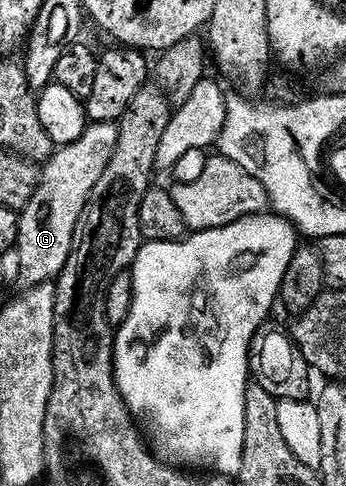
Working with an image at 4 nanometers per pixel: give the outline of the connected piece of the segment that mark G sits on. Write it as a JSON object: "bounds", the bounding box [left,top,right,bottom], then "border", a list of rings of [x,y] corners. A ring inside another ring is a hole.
{"bounds":[19,122,120,283],"border":[[[97,122],[88,125],[87,131],[77,140],[68,146],[60,146],[55,153],[51,155],[49,161],[42,167],[39,190],[33,196],[31,203],[27,205],[26,210],[22,211],[19,222],[19,259],[23,274],[35,274],[36,283],[51,282],[58,279],[67,266],[67,261],[72,250],[75,249],[77,235],[81,230],[81,223],[89,209],[89,203],[97,188],[97,180],[105,176],[113,156],[117,152],[120,127],[115,122]]]}

